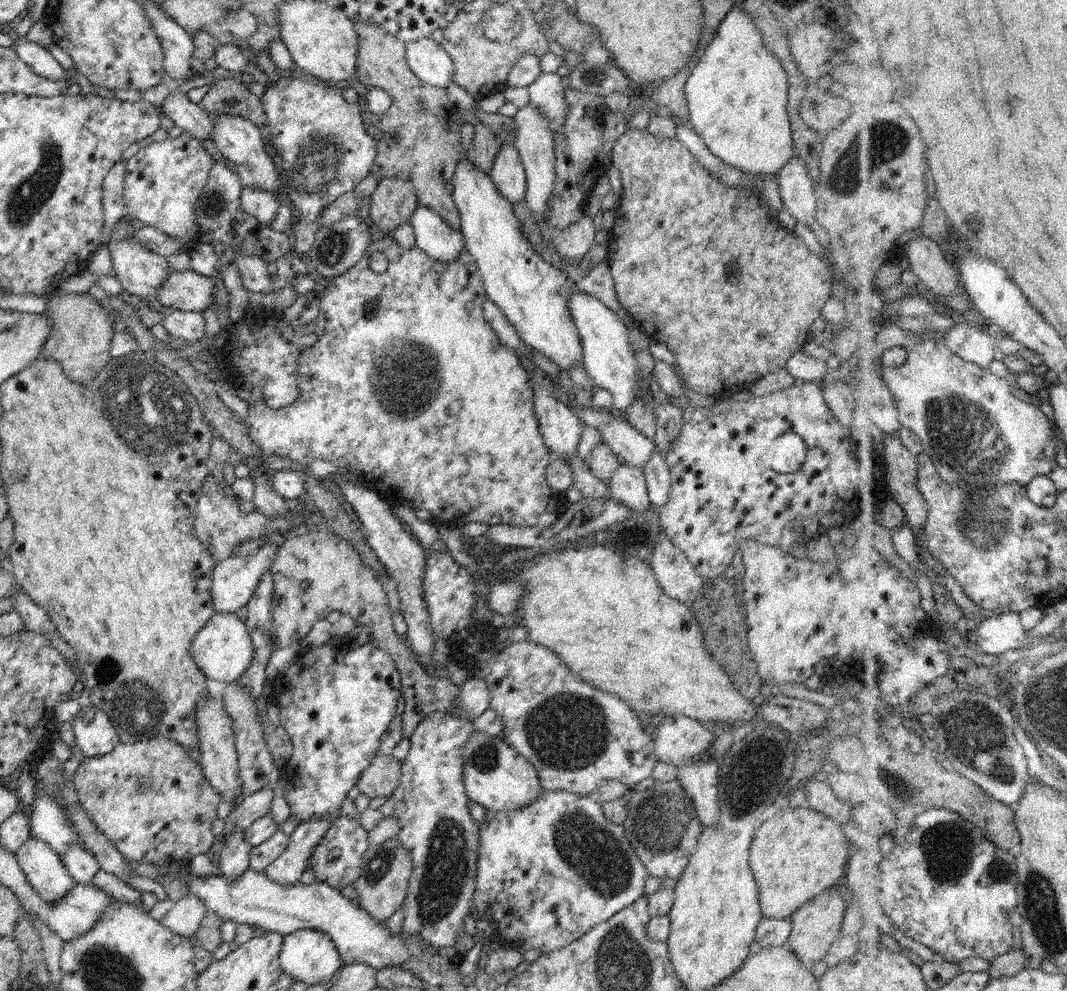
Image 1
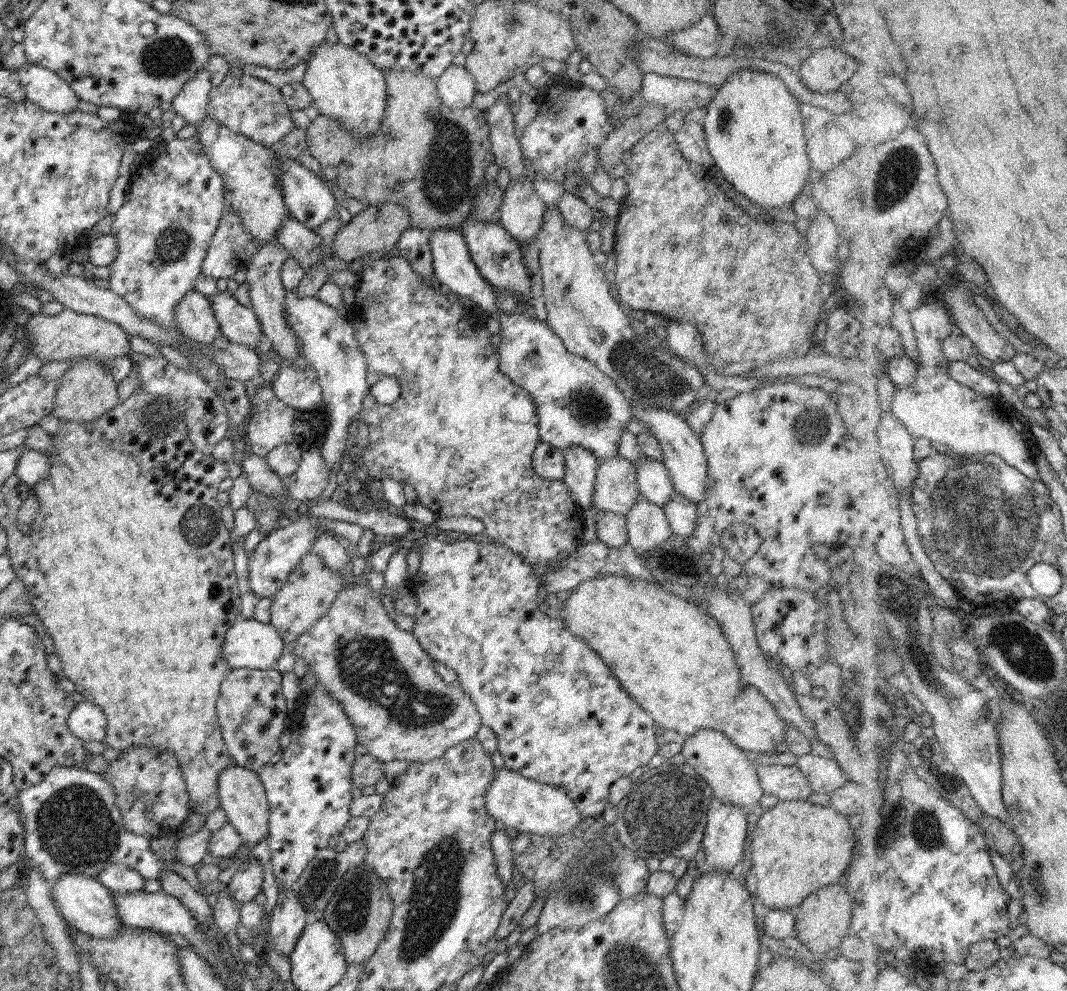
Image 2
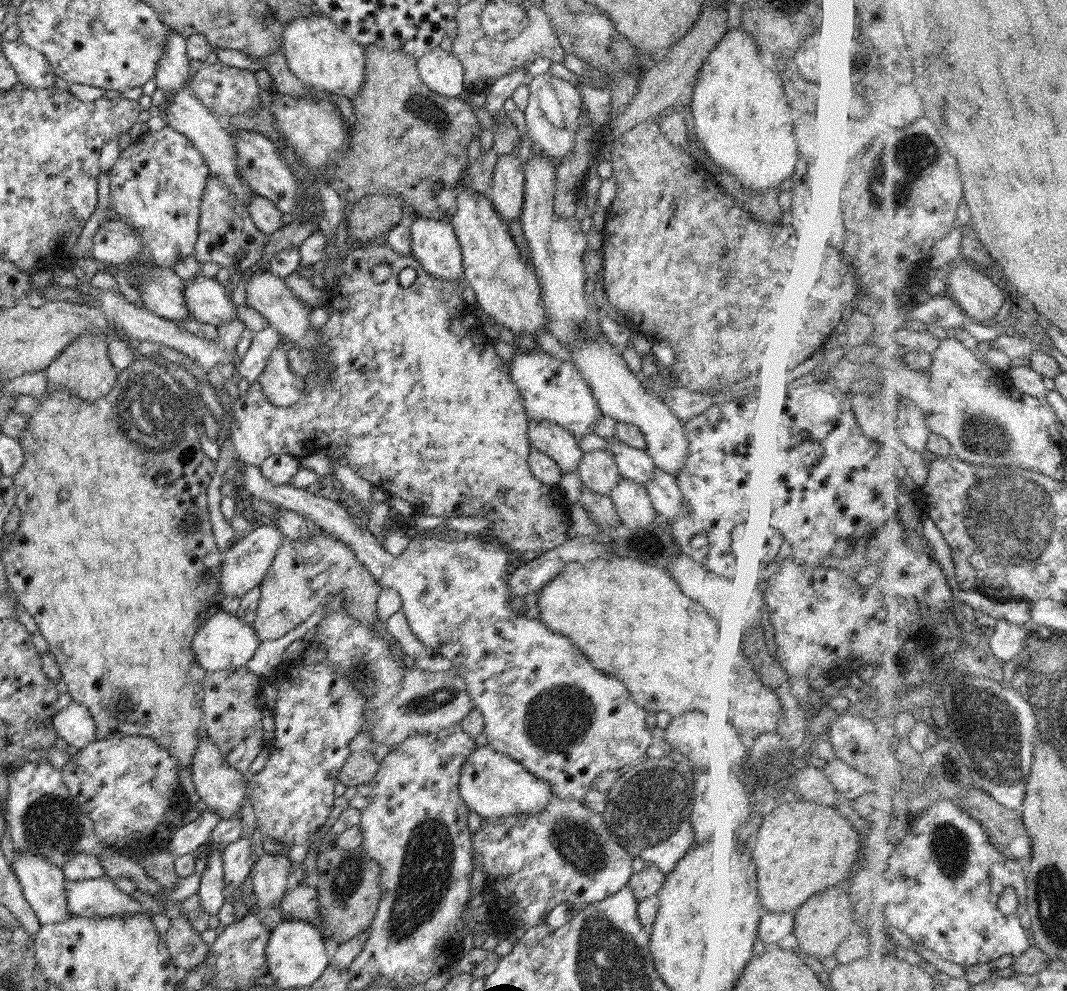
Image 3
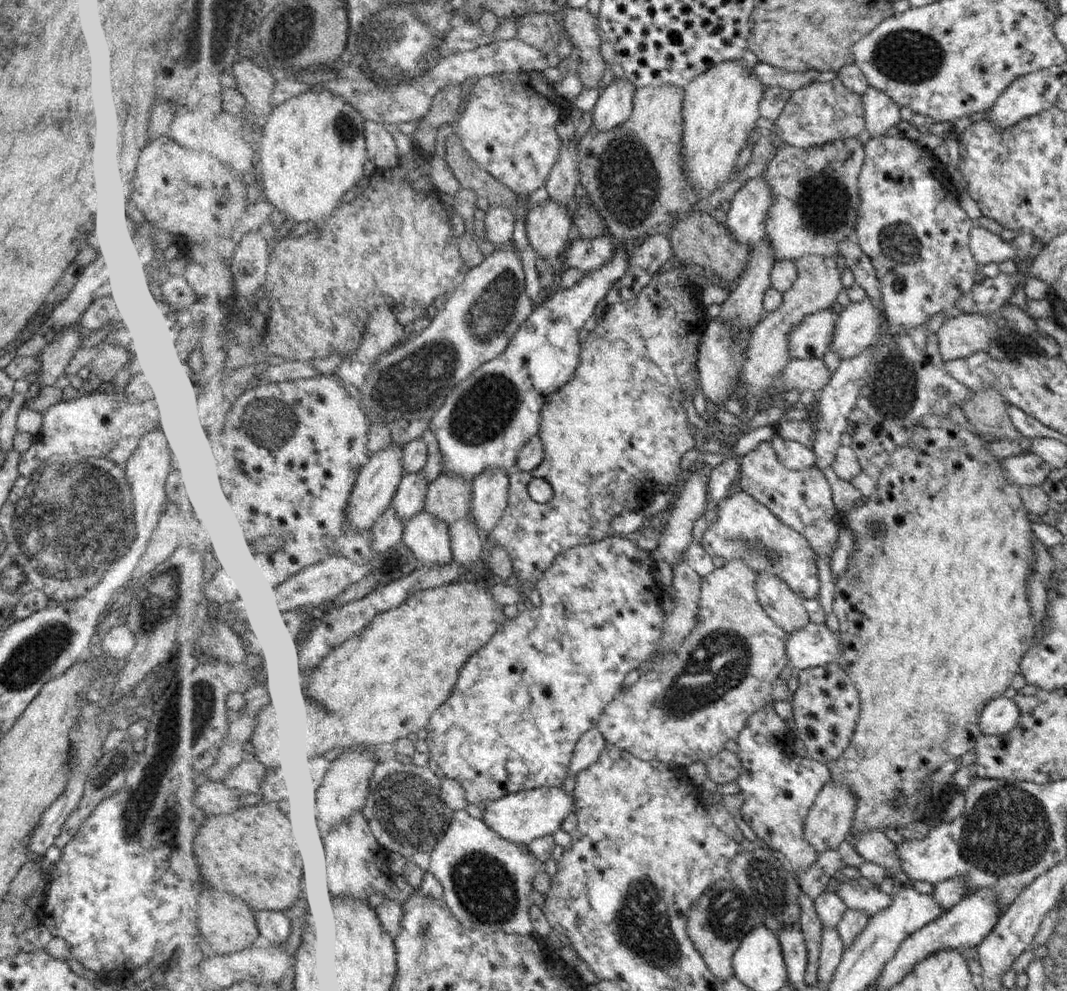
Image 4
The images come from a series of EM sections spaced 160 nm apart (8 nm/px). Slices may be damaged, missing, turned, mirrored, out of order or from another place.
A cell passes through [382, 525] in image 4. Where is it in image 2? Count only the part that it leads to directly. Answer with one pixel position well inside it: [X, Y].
[682, 515]

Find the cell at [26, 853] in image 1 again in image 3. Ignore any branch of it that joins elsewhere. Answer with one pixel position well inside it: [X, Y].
[44, 886]

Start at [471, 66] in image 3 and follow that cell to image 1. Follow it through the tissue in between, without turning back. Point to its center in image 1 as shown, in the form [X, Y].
[481, 66]

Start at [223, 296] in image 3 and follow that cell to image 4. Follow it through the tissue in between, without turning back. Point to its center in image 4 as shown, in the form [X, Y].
[811, 339]

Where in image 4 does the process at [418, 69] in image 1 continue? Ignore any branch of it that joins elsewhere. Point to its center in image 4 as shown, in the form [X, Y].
[614, 105]

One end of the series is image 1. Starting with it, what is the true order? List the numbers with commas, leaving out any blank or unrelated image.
1, 3, 2, 4

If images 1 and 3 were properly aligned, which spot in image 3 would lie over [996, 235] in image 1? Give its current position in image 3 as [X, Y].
[1024, 243]

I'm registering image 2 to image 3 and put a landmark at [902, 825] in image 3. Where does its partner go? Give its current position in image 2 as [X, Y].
[890, 823]

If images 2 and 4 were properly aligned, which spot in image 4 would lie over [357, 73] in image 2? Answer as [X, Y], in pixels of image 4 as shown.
[720, 70]

